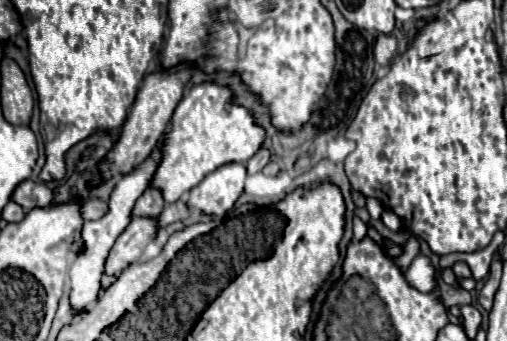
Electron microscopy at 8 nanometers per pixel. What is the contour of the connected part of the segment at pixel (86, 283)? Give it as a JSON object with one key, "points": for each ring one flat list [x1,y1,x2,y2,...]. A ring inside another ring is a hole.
{"points":[[154,148,154,152,148,156,148,160,144,164,140,164,132,174,126,174,126,176,122,176,118,180,118,184,116,184,116,188,114,188,114,192,110,196,110,202,108,202,108,206,110,206,108,214,102,216,96,222,84,222,84,226,82,226,82,244,84,244,84,248,76,254,76,258,74,258,74,262,70,264,70,270,68,270,68,278,70,278,70,306,76,312,76,316,82,316,86,312,86,308,90,308,96,302,98,290,100,290,100,278,104,274,106,254,110,252,110,248,116,242,116,238,128,226,132,206,138,200,138,196,148,188,158,162,160,162,160,150]]}

